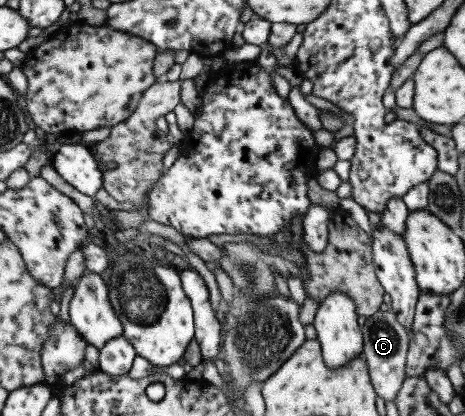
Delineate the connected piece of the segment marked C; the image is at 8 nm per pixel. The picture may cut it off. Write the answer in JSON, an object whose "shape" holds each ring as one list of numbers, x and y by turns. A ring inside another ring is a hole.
{"shape":[[376,311,374,314,365,317,361,326,363,347,360,356,367,364,369,380,377,396,382,400,396,398,396,393,401,387,404,378,405,356,408,350,409,337,403,326,396,322,392,311]]}

